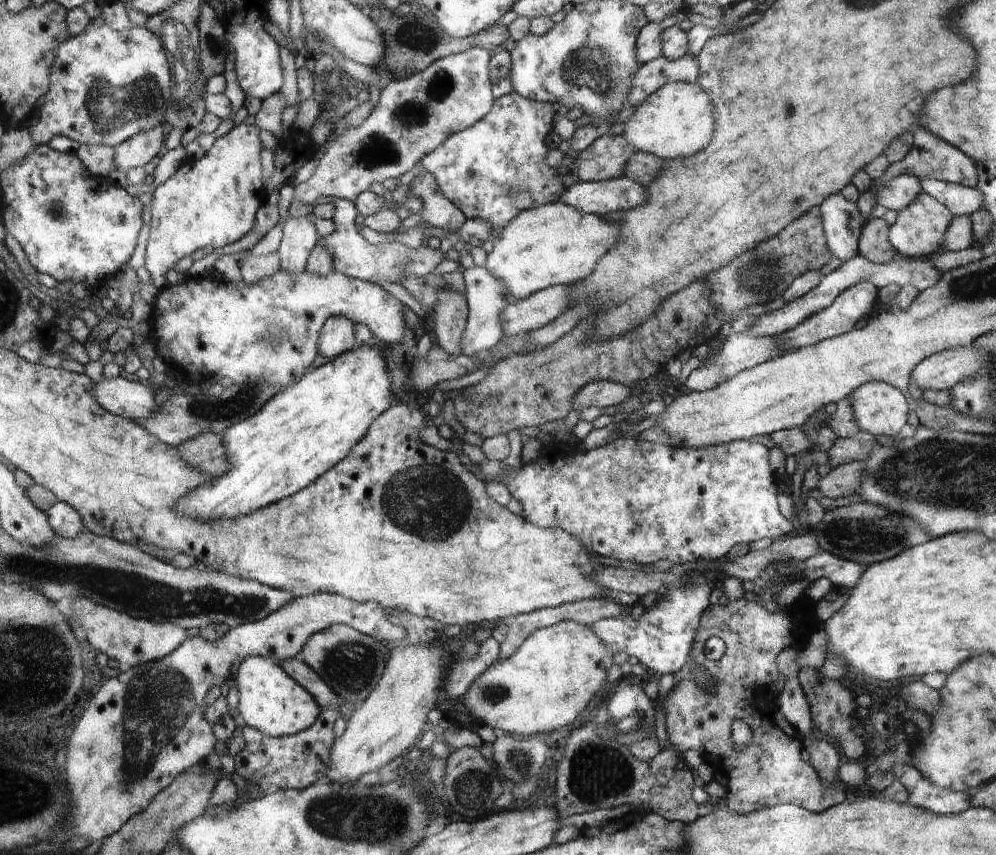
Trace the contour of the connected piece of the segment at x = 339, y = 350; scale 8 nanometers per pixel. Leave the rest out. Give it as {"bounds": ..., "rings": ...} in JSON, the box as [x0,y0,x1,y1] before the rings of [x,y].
{"bounds":[319,315,357,359],"rings":[[[343,315],[332,316],[319,334],[319,352],[330,359],[340,357],[357,347],[354,321],[350,322]]]}

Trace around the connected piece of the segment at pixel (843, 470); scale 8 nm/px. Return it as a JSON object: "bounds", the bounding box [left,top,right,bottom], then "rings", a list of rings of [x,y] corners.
{"bounds":[818,461,864,499],"rings":[[[864,461],[839,465],[834,470],[825,469],[818,480],[818,489],[823,496],[831,499],[851,496],[860,490]]]}

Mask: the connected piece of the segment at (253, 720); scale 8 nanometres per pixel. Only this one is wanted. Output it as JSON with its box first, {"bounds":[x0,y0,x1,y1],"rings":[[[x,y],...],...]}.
{"bounds":[236,656,322,737],"rings":[[[260,656],[248,657],[238,665],[236,684],[241,693],[238,711],[248,727],[274,737],[288,737],[311,729],[322,713],[322,707],[310,692],[300,687],[278,662]]]}

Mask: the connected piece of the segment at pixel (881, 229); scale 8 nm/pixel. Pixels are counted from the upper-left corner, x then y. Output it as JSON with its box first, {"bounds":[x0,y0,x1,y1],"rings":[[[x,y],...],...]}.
{"bounds":[858,219,897,263],"rings":[[[870,219],[861,231],[858,254],[872,263],[890,263],[897,257],[890,240],[890,226],[881,219]]]}

